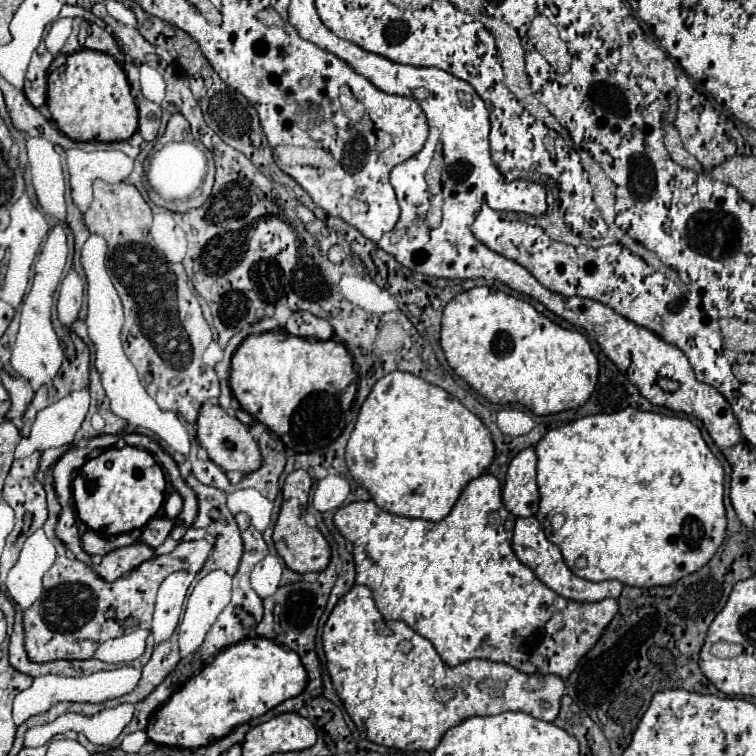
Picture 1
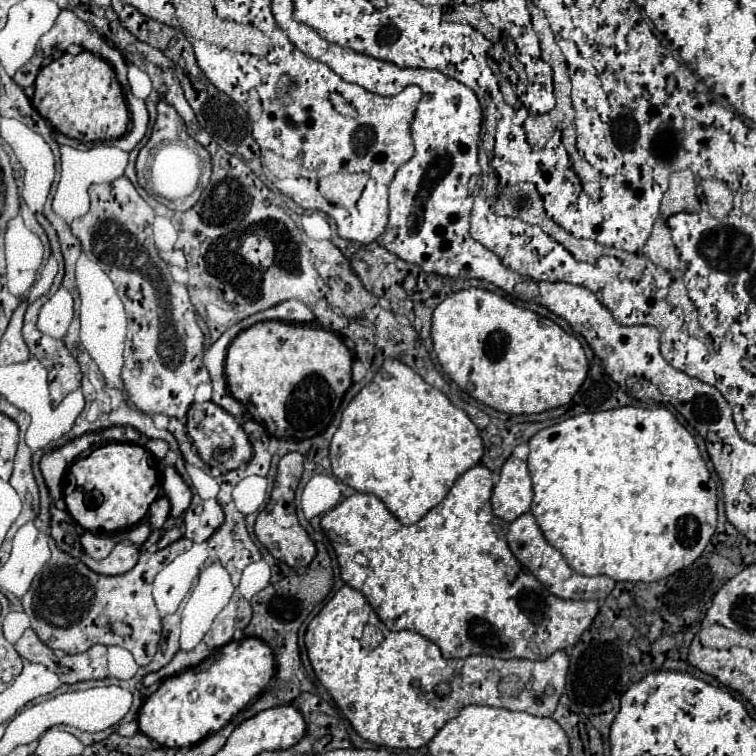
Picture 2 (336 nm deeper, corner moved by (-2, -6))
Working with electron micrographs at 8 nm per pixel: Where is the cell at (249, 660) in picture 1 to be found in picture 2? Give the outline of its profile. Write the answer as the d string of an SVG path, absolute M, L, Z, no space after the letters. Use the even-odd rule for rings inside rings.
M250 636L240 642L232 640L206 658L206 662L162 680L160 688L144 700L138 712L140 732L166 748L194 746L228 724L254 700L254 696L260 696L272 676L274 654L266 642Z

